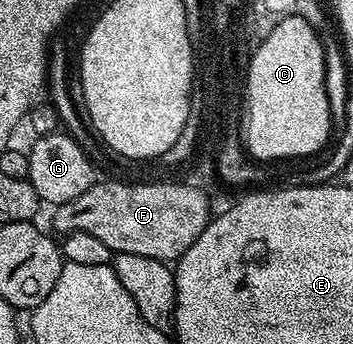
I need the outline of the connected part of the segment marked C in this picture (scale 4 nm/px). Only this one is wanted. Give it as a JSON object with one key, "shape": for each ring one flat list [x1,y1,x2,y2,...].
{"shape":[[298,16,281,18,273,26,276,27,264,39,259,39,249,60,248,114,242,130,247,153,261,163,271,158,319,155,320,149,329,145,328,133,332,130,332,110,324,87,324,46,316,35,317,27]]}

